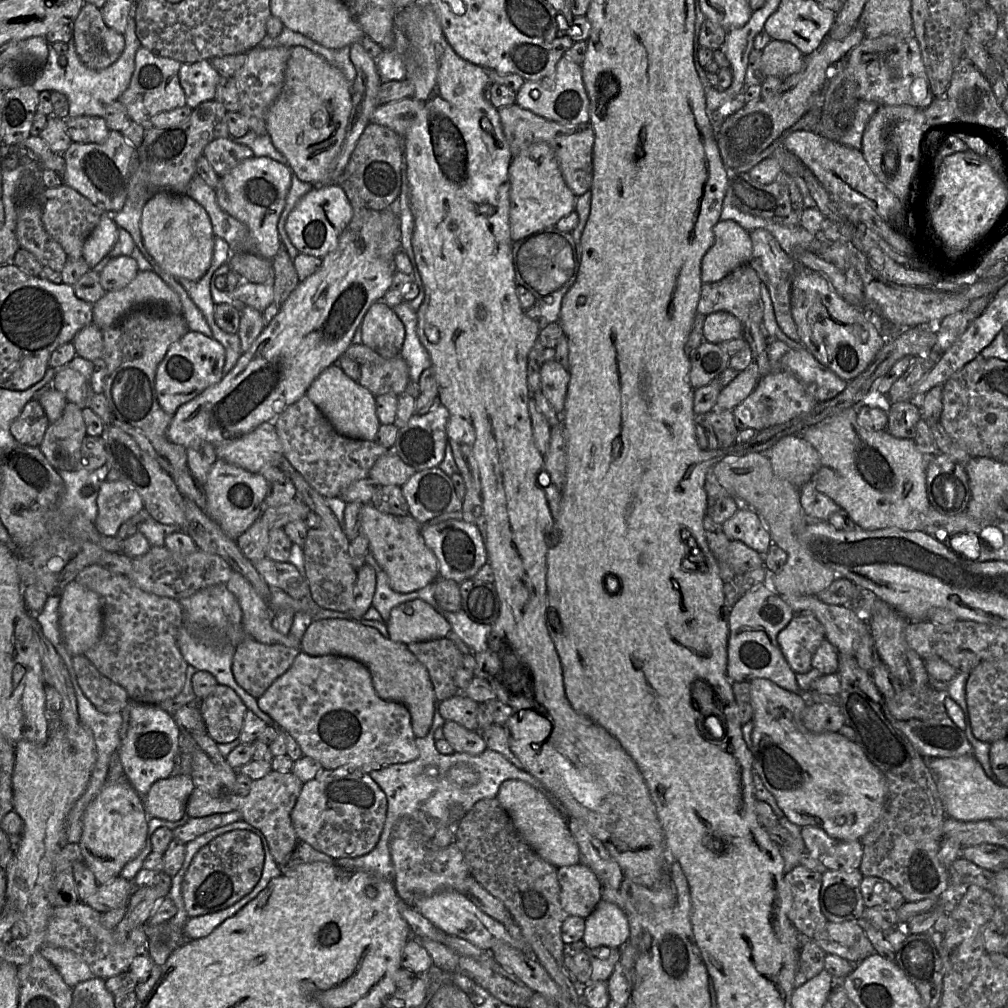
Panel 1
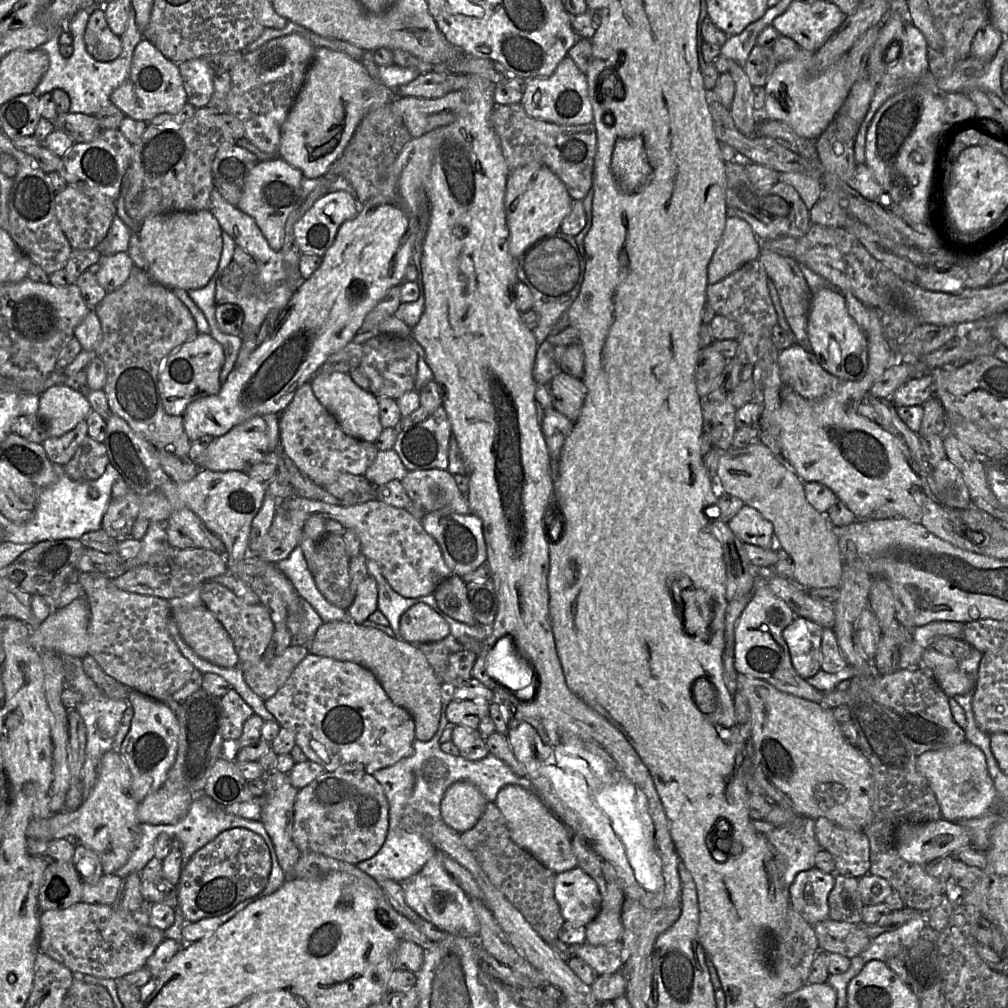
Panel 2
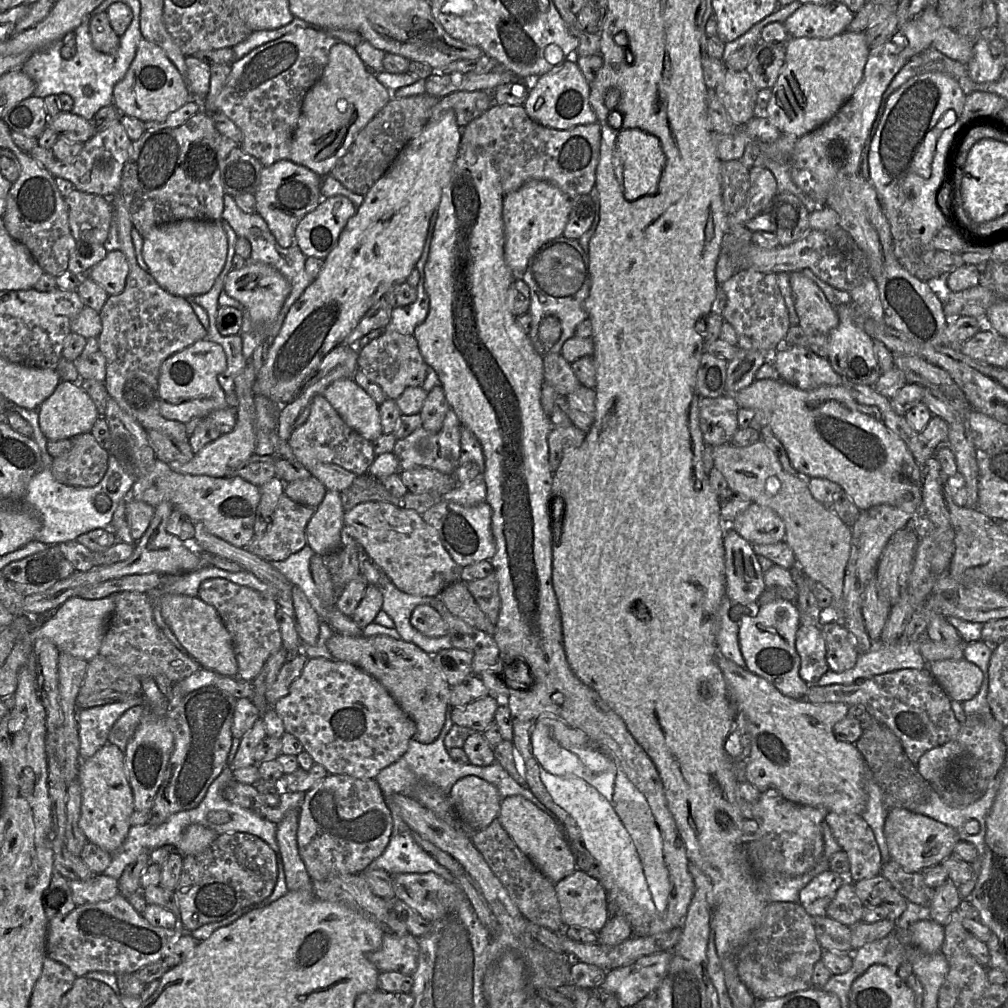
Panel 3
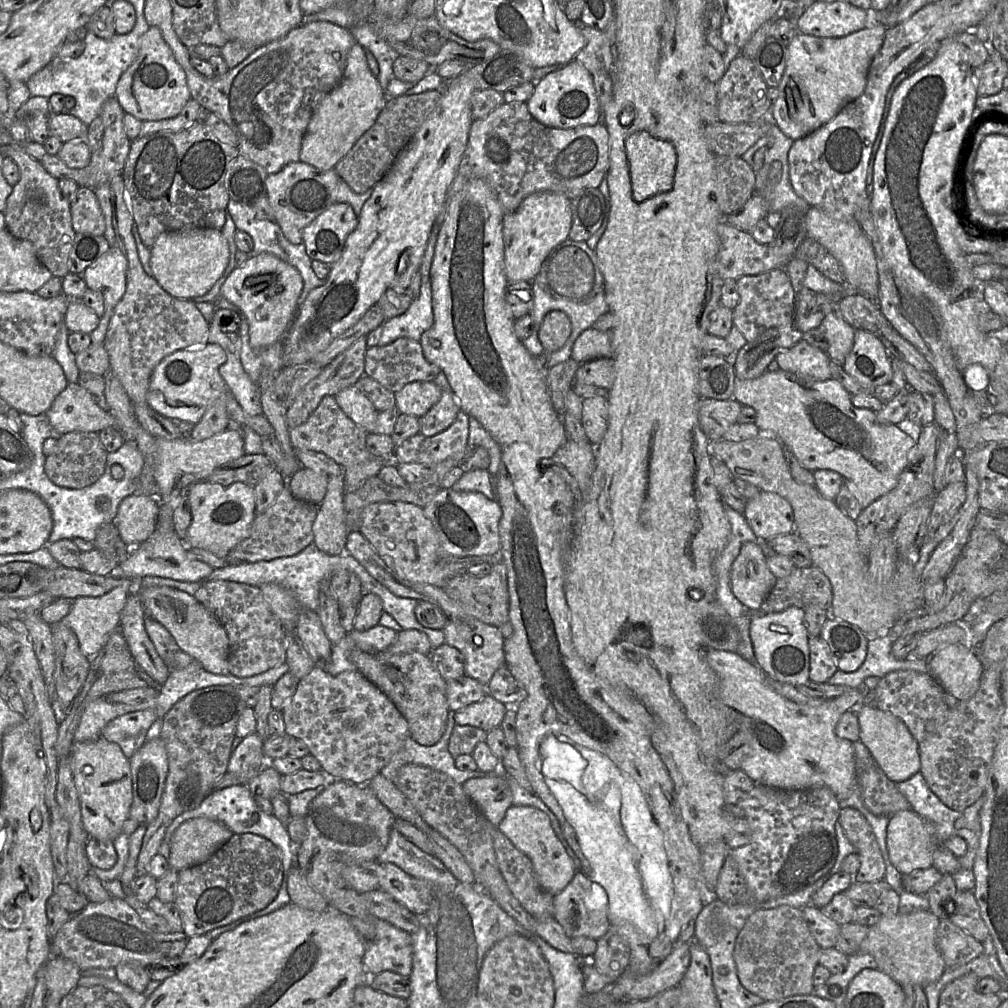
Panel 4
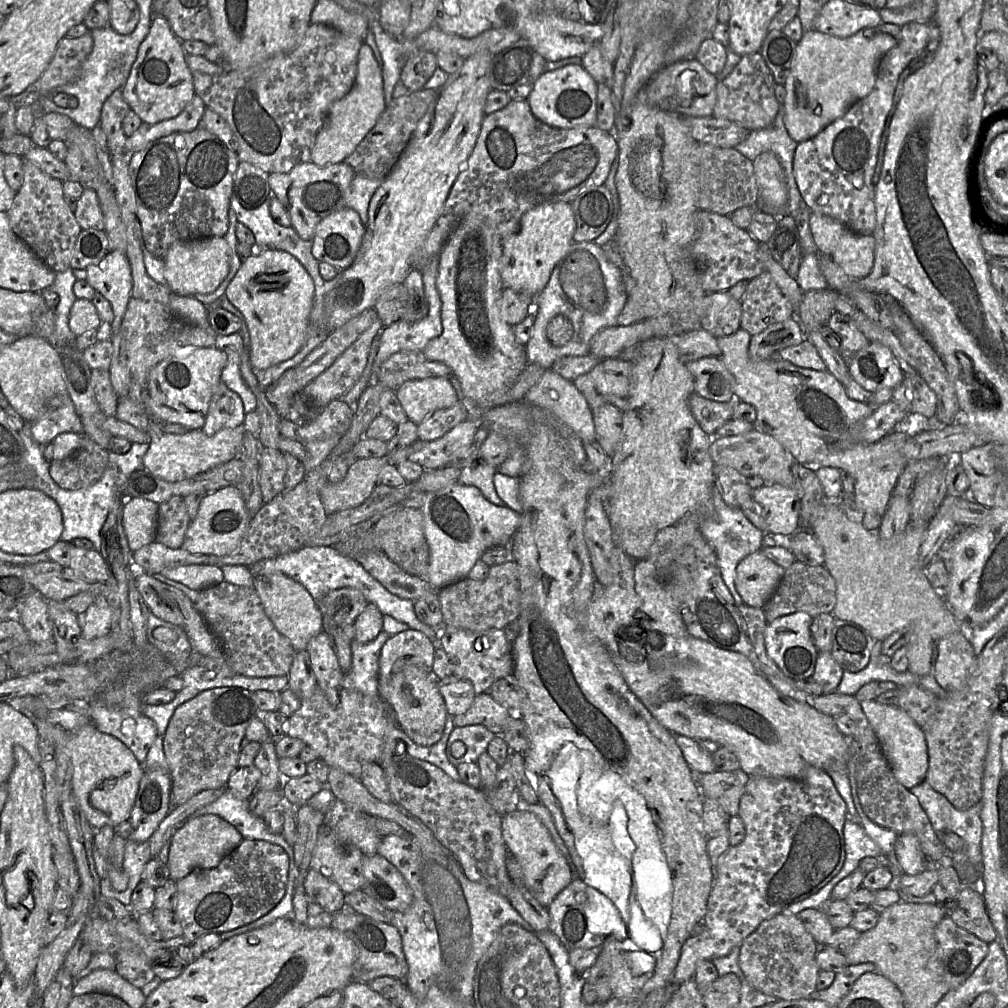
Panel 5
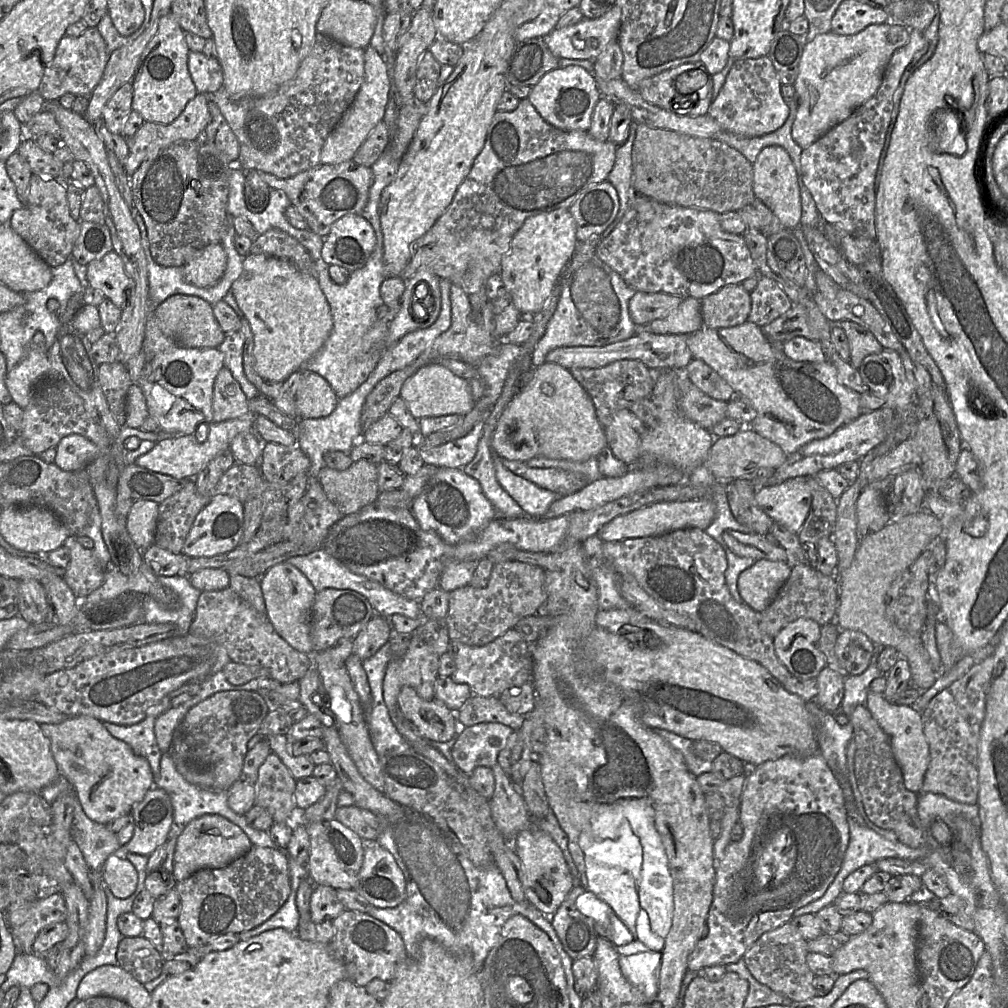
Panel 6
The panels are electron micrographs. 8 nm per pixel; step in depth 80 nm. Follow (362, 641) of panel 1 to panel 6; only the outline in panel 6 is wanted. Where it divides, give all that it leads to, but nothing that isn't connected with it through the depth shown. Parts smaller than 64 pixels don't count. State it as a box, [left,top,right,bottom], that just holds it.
[397,686,460,742]

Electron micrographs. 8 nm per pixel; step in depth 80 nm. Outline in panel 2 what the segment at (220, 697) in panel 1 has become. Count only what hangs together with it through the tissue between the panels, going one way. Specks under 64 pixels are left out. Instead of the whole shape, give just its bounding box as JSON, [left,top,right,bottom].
[221,689,254,740]

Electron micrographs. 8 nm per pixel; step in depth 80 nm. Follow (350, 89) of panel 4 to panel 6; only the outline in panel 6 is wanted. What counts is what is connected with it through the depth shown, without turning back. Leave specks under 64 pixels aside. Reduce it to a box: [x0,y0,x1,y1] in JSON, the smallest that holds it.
[320,45,391,164]

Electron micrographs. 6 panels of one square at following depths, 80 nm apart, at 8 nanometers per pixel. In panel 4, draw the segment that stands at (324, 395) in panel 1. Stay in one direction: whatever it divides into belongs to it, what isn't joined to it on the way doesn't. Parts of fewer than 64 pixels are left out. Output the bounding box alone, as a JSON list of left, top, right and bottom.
[334,385,379,434]

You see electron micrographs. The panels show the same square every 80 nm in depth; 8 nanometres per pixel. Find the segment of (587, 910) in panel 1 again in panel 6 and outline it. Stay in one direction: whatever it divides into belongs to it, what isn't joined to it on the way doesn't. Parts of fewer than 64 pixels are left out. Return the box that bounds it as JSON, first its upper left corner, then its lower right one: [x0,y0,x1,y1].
[549,885,634,959]

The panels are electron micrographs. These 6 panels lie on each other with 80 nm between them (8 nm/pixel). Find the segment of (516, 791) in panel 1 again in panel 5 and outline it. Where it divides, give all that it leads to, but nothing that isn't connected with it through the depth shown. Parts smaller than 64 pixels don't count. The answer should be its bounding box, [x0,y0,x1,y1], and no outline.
[502,808,572,908]

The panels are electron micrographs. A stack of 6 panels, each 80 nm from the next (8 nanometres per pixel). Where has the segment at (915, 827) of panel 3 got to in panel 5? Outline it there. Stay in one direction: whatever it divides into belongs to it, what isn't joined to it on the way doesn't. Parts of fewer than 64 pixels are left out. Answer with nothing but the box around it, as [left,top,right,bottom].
[893,834,927,875]

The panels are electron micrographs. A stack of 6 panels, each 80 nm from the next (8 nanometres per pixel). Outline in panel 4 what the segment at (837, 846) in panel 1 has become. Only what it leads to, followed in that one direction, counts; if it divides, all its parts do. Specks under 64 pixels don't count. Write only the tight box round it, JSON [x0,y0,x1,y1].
[838,806,886,883]

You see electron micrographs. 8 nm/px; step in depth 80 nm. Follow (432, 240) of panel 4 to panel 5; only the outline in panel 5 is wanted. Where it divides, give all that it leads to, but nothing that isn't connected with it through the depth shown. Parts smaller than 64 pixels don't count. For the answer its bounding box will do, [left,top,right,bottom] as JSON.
[375,260,443,368]

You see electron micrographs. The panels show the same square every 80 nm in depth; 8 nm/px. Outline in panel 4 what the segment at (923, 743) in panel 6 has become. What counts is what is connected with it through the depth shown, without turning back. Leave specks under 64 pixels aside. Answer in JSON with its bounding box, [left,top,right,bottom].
[858,704,921,783]

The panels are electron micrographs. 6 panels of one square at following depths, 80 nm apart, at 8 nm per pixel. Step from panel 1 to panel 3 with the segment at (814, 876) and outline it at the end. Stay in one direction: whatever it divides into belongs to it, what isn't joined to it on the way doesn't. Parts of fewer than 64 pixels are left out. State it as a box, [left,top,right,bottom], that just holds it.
[798,870,847,917]

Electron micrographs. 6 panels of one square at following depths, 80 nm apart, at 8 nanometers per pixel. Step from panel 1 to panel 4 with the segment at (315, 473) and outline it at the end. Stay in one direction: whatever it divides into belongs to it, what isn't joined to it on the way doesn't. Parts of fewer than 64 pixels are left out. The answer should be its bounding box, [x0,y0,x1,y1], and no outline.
[289,396,372,467]

